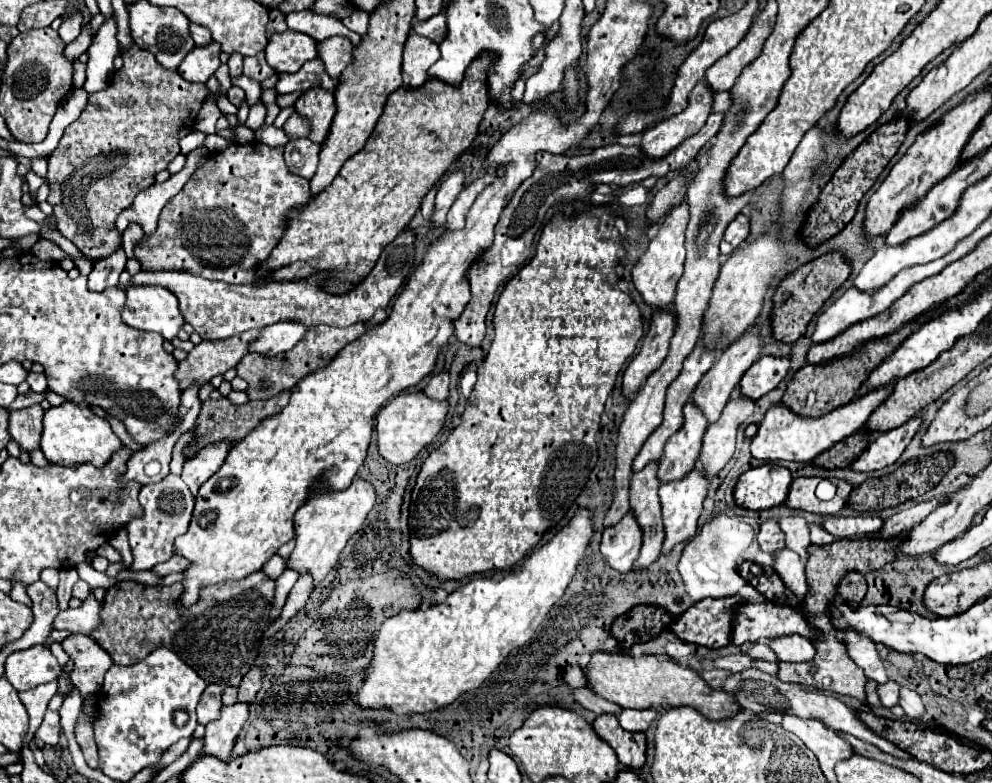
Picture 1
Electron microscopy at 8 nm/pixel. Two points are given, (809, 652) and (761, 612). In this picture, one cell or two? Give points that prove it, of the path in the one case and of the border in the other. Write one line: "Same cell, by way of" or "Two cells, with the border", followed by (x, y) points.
Two cells, with the border (768, 641), (772, 639), (777, 639), (778, 637), (801, 635), (802, 637), (805, 637), (806, 639), (809, 639), (813, 642)

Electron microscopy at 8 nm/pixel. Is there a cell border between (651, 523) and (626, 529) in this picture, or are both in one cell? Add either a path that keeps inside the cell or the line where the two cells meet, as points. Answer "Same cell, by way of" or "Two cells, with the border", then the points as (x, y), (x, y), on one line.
Two cells, with the border (631, 510), (633, 516), (636, 516), (637, 522), (640, 524), (642, 532), (641, 551), (639, 556), (637, 556), (636, 562), (633, 564), (632, 570)

